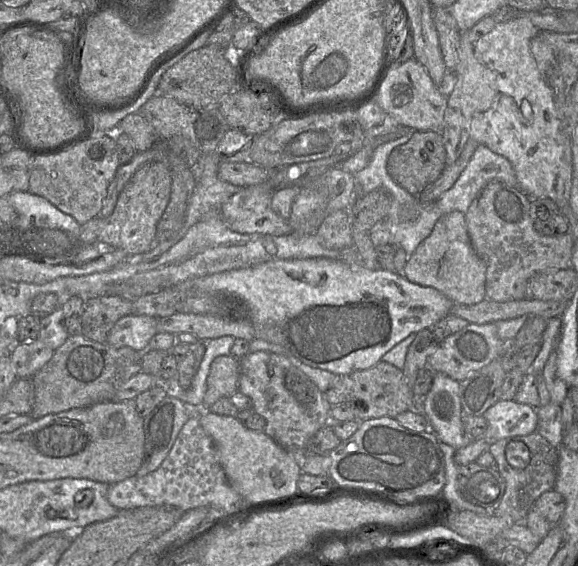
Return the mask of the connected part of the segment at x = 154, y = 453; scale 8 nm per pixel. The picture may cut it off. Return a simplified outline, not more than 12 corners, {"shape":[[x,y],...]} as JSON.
{"shape":[[167,396],[144,417],[145,459],[156,470],[202,408]]}

